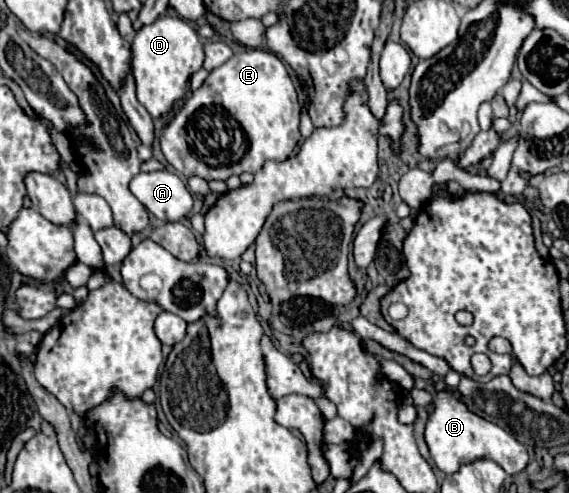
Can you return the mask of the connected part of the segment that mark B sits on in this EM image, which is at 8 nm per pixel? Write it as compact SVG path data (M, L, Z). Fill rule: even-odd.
M440 389L434 391L434 399L432 399L434 411L428 415L426 421L426 443L430 449L430 457L436 463L436 467L444 473L456 473L460 469L460 465L466 465L470 461L488 457L494 459L496 463L500 463L504 467L504 471L508 475L516 475L518 471L522 471L528 463L528 451L522 443L518 443L510 433L506 433L502 427L498 427L492 421L486 421L482 417L478 417L476 413L472 413L466 403L462 401L462 395L454 389Z

